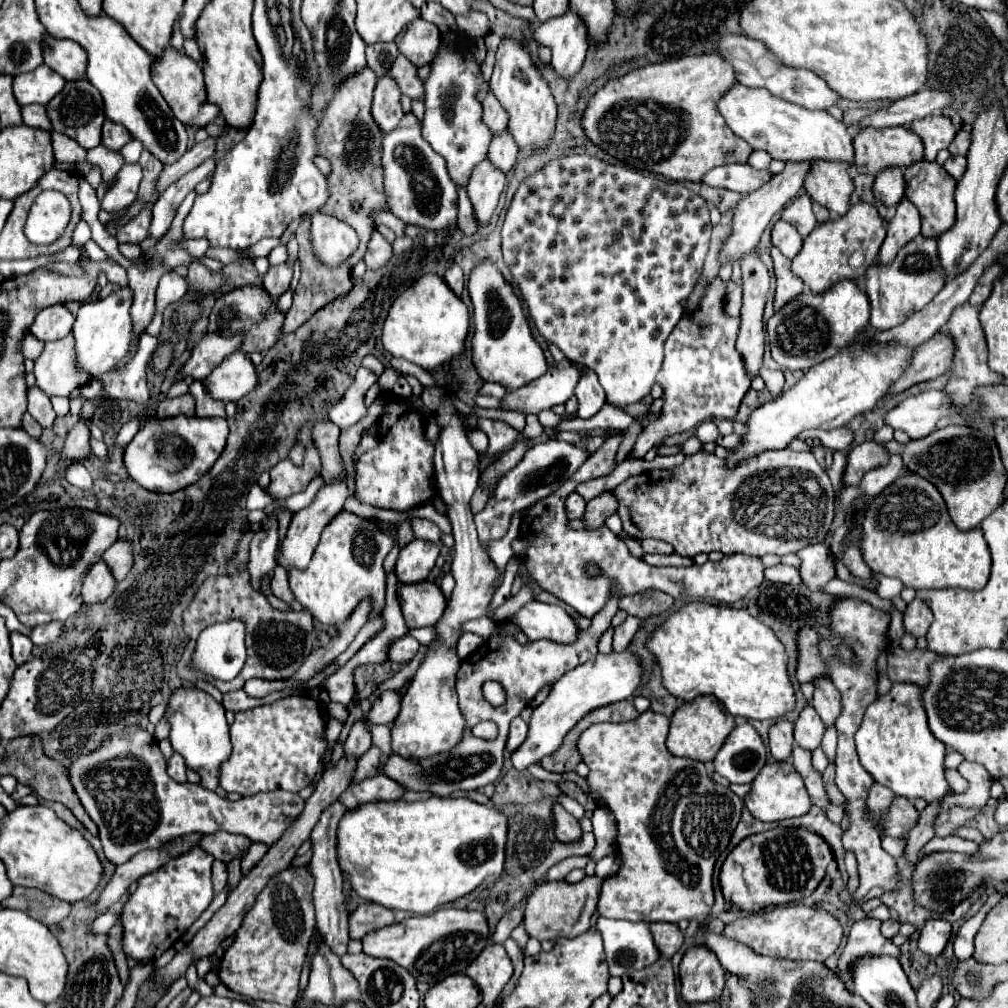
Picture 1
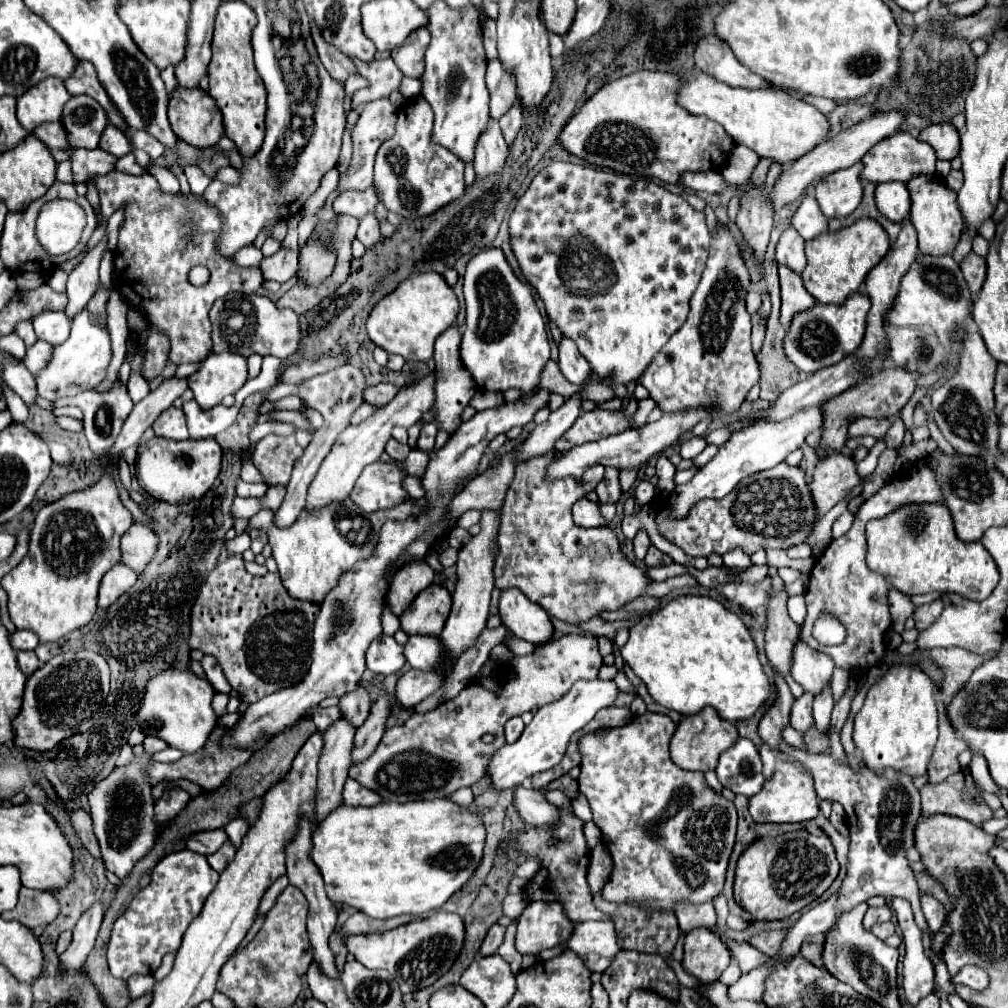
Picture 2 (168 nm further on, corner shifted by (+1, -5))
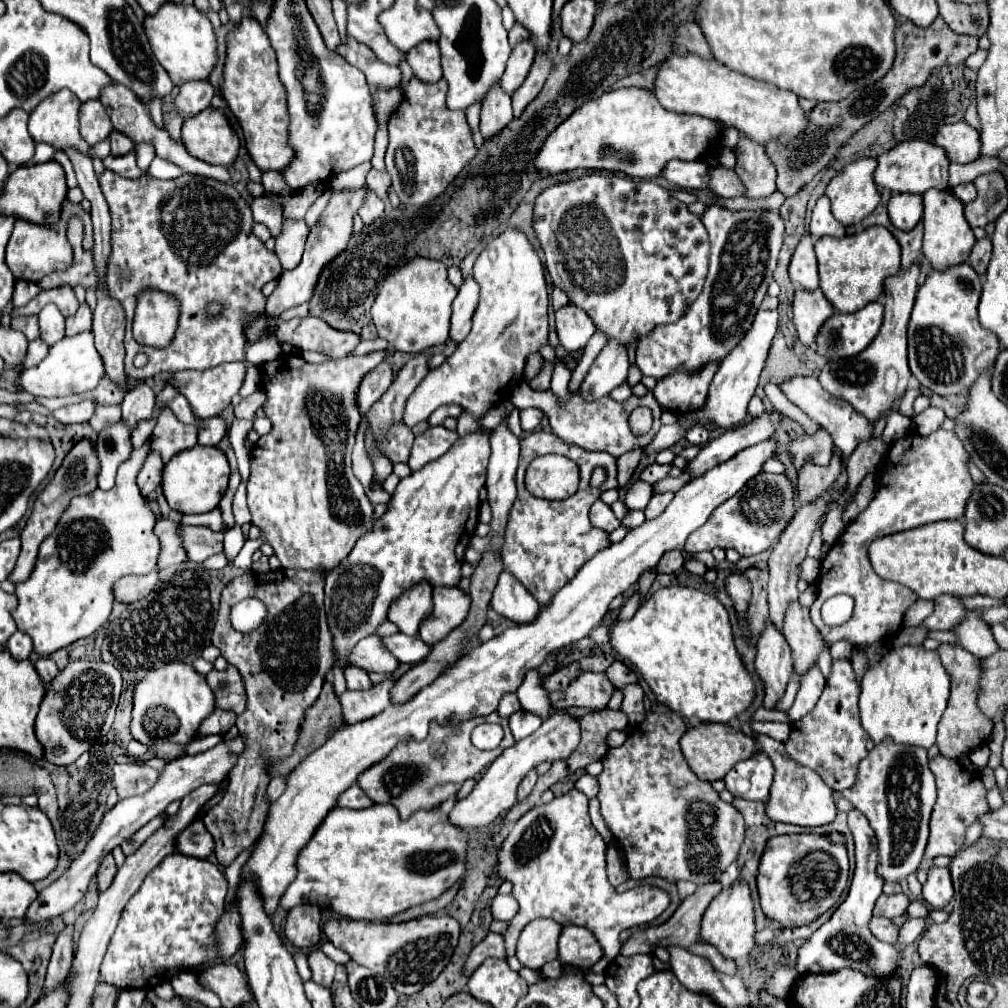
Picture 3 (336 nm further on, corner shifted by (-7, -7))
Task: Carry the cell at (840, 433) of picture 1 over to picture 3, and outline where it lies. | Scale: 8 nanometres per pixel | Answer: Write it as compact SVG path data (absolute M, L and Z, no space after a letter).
M894 410L894 412L888 414L888 424L884 428L882 438L884 438L886 444L894 444L898 438L906 436L908 430L910 430L910 420L906 416L902 416L900 412Z

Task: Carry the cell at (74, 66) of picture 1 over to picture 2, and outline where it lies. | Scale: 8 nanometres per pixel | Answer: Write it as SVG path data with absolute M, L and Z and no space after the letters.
M80 60L80 62L78 62L78 68L74 68L74 76L70 76L70 80L64 80L64 86L66 86L66 90L68 90L70 94L86 94L86 96L92 96L94 100L98 100L98 102L106 108L110 124L126 130L124 118L122 118L122 116L116 112L116 108L112 106L108 94L104 92L102 84L100 84L98 78L96 78L96 70L94 70L94 66L92 66L90 62Z

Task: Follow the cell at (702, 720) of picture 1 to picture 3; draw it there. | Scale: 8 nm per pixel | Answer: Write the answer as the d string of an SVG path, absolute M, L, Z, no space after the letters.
M700 724L696 728L690 728L682 736L680 748L682 748L682 754L684 754L686 762L690 764L692 772L700 780L714 782L714 780L722 780L736 762L750 758L756 752L756 740L726 724Z

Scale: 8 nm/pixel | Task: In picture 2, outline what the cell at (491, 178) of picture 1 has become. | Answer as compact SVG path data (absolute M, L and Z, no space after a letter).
M490 120L486 132L480 136L480 140L476 144L476 156L474 156L476 178L502 176L506 156L508 156L508 146L502 138L500 126L496 120Z

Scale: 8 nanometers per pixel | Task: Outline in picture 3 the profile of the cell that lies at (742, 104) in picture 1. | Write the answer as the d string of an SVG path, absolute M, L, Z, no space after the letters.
M674 50L658 66L654 96L666 110L680 114L698 114L710 120L720 120L738 128L748 138L766 144L768 140L780 140L782 144L796 138L808 124L806 112L798 106L798 96L790 90L770 86L740 72L726 68L720 62L698 58L690 52Z

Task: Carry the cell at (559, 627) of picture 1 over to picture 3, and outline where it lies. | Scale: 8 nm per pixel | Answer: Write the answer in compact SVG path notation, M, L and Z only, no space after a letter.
M502 570L502 574L498 576L498 584L492 592L490 606L500 616L516 624L534 620L540 610L540 604L534 600L534 596L528 594L528 590L506 570Z

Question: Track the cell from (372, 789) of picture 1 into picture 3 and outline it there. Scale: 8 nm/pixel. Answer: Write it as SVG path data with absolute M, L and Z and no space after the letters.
M358 784L350 786L350 790L346 790L338 796L338 806L344 806L344 808L368 808L372 804L374 802L360 790Z

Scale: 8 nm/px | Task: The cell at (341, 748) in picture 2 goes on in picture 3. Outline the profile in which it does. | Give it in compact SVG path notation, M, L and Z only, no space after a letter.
M384 678L378 684L372 684L370 690L346 690L340 696L342 708L344 708L344 720L354 724L362 722L366 718L376 716L386 706L392 704L390 690L394 688L396 678Z

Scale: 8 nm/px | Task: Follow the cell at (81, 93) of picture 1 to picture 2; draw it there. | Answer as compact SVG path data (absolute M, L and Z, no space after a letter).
M72 96L62 110L62 126L74 148L96 148L106 124L106 110L90 96Z

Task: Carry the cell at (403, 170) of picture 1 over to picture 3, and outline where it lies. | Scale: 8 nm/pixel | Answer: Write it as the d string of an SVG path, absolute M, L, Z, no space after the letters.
M412 78L388 120L388 134L386 170L392 176L392 188L400 196L400 202L410 206L430 204L476 154L472 128L466 122L464 110L450 110L446 106L446 80L424 84Z

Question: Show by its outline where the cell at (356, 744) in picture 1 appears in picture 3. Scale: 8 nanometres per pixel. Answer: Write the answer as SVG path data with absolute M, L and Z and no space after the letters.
M348 666L344 670L344 676L346 676L346 682L348 682L348 690L366 690L370 688L370 678L368 678L368 672L358 668L358 666Z

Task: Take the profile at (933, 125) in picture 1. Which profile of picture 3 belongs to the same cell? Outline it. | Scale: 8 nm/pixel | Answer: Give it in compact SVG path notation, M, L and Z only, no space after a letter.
M966 122L942 126L934 136L934 144L946 150L950 162L968 164L980 156L980 134Z

